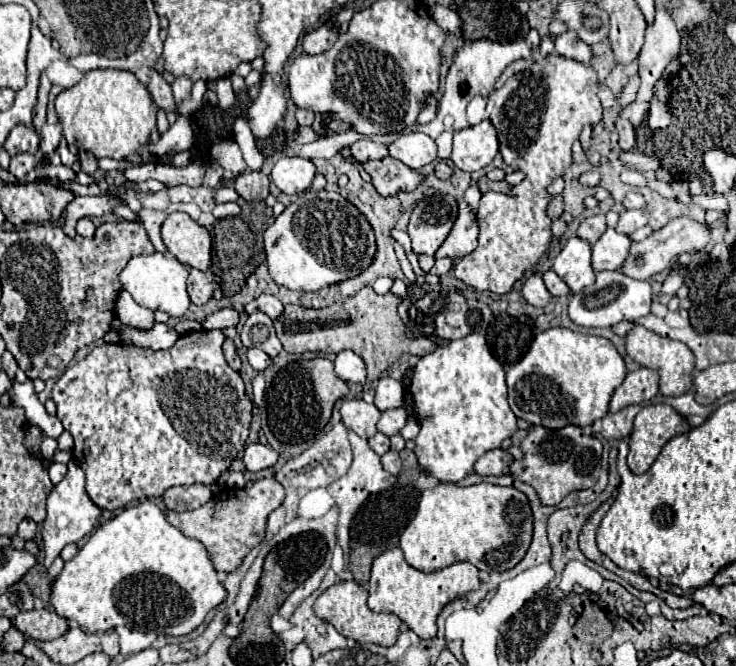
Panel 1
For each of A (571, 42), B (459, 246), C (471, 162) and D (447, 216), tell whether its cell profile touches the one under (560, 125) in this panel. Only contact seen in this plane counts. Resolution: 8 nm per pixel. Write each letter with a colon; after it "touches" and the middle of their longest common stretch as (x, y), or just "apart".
A: touches (571, 58)
B: touches (477, 237)
C: touches (497, 132)
D: apart

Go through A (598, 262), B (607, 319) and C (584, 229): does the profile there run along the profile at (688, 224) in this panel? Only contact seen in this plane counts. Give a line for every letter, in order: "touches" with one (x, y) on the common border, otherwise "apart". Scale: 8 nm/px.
A: touches (626, 256)
B: touches (631, 277)
C: apart

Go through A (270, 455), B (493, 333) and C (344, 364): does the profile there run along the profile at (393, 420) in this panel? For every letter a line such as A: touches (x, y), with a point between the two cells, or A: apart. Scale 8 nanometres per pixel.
A: apart
B: apart
C: apart

